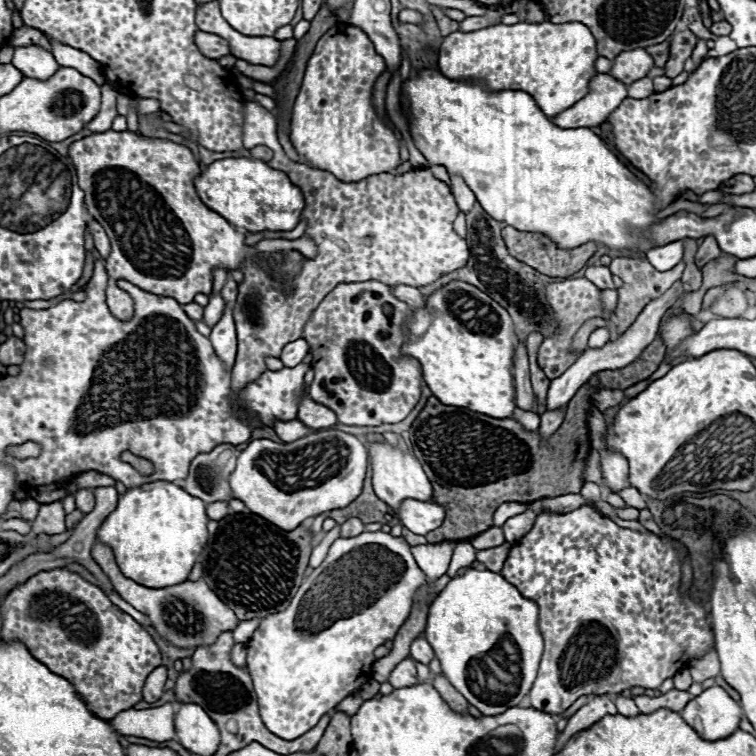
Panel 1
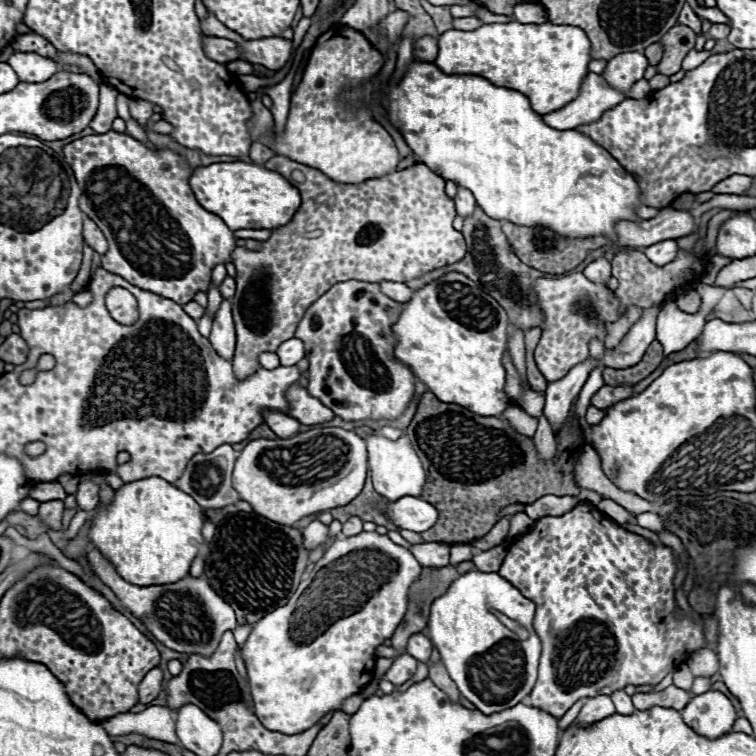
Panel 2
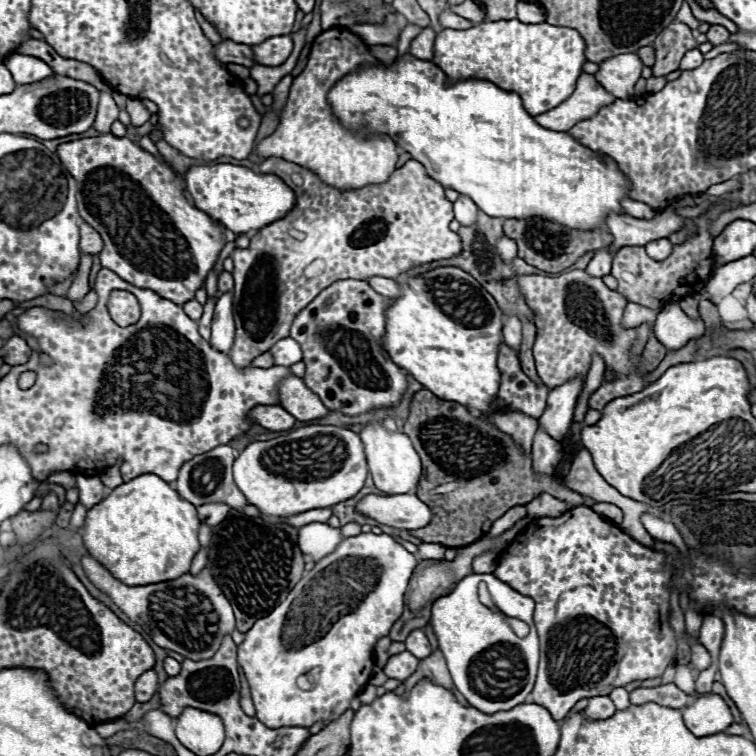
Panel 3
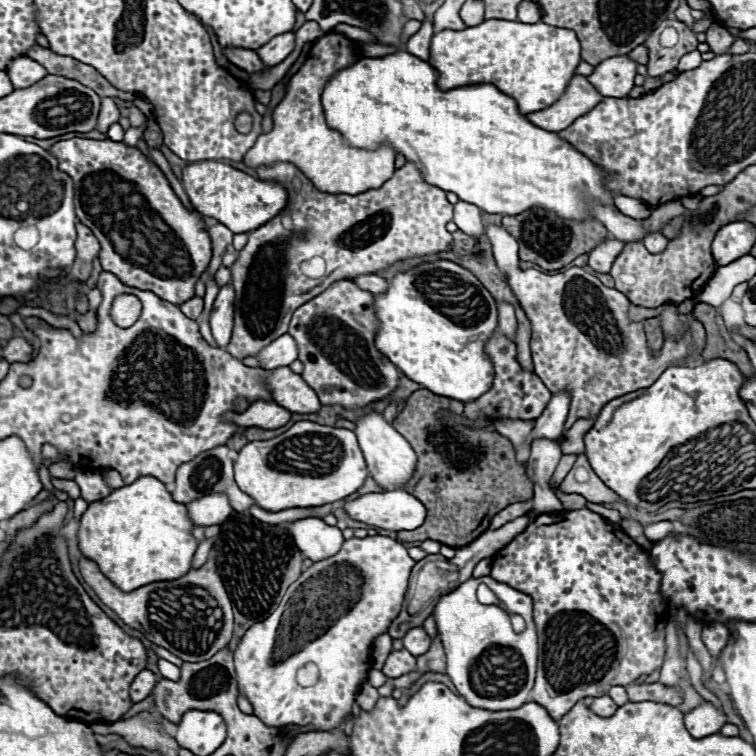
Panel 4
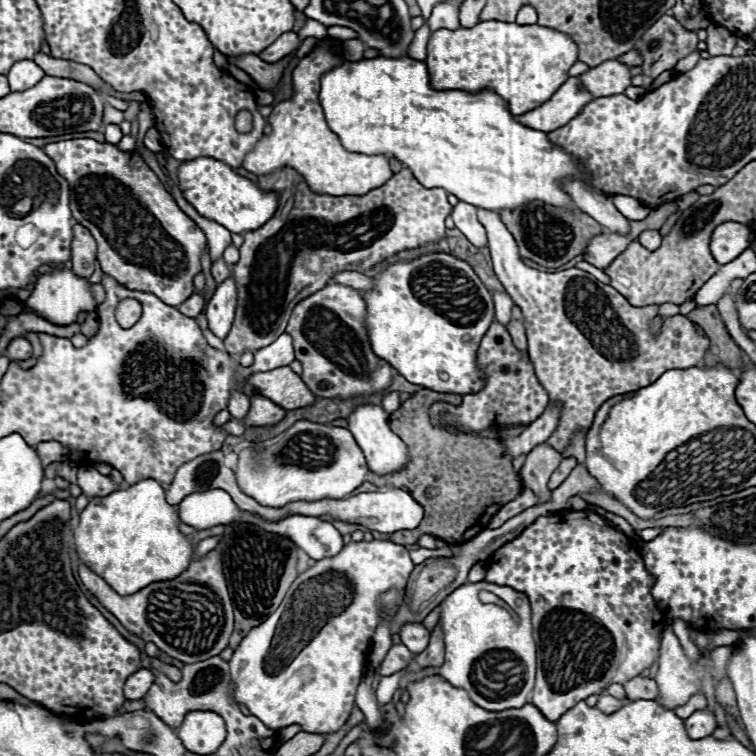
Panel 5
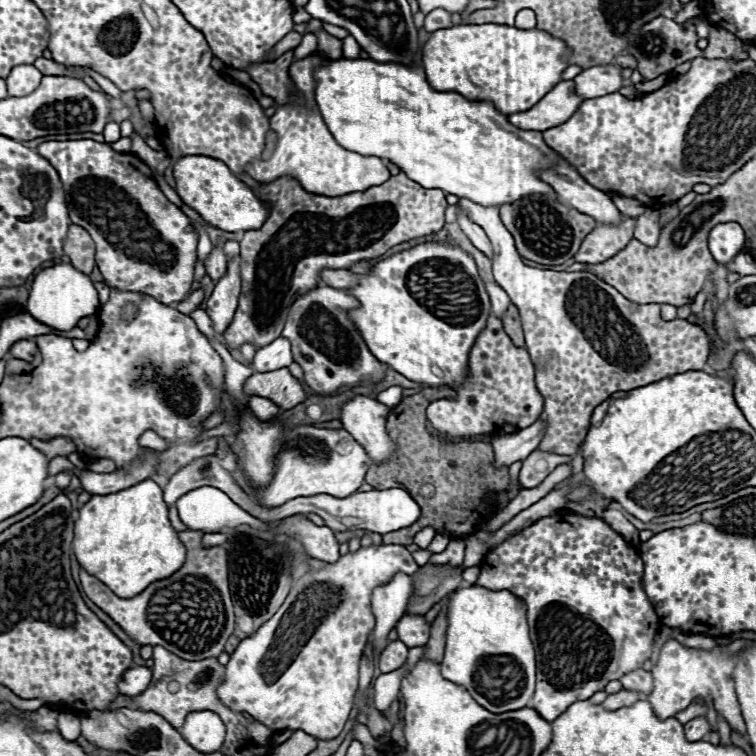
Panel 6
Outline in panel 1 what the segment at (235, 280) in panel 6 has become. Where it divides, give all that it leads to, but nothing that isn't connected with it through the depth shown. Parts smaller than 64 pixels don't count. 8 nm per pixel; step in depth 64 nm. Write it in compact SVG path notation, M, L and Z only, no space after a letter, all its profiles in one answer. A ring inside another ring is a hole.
M226 308L220 322L212 328L212 334L208 336L218 358L224 362L226 370L230 370L236 362L236 330L232 320L232 310Z

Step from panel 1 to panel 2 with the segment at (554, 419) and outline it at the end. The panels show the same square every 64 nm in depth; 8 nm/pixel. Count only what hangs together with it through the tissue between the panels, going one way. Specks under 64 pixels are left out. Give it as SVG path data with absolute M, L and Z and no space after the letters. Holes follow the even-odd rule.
M540 416L540 424L538 424L538 430L534 434L534 444L536 444L536 450L538 450L542 460L552 460L554 458L554 452L556 452L554 430L552 430L550 422L546 420L546 416Z

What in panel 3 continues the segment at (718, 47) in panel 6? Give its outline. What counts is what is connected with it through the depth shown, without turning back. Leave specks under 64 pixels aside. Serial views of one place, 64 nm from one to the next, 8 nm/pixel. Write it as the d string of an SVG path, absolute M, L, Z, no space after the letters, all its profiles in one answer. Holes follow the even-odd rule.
M712 24L712 26L710 26L710 30L706 32L706 36L708 36L708 42L712 42L714 46L718 46L718 44L722 44L722 42L728 42L730 32L728 32L724 26Z

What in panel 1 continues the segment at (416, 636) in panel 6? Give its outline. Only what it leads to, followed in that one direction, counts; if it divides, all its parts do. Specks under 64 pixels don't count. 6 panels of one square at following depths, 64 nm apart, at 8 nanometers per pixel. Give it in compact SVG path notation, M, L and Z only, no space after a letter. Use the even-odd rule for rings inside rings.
M416 638L416 640L412 642L410 656L412 656L416 662L430 664L430 662L432 662L432 658L434 658L434 650L430 648L430 644L428 644L424 638Z

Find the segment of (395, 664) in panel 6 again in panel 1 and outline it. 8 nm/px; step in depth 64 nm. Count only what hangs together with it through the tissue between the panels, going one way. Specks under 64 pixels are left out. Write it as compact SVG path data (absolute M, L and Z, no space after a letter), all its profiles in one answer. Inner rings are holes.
M406 658L402 660L390 674L390 680L388 680L394 688L408 688L408 686L414 686L418 684L418 678L416 678L416 662L412 658Z

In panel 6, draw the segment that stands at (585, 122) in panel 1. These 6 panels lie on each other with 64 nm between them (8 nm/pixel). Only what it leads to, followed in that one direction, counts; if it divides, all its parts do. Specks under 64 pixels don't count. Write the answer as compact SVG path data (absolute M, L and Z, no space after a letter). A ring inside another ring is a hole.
M562 80L536 106L526 112L510 114L508 120L522 130L544 132L548 128L564 124L580 108L582 102L584 100L578 100L578 96L574 96L574 82Z

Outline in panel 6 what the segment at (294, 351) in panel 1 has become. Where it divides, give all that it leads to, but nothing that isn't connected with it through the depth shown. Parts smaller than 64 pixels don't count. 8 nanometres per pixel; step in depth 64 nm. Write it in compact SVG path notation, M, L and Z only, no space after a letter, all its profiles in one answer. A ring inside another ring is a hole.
M280 336L274 342L256 350L252 368L256 372L270 372L270 370L278 370L278 368L288 368L292 362L294 360L292 360L290 342Z

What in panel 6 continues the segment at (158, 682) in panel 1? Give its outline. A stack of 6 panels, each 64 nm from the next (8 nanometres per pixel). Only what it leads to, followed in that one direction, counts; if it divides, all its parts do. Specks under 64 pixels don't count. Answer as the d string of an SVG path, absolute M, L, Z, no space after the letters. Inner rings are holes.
M134 666L130 670L124 672L120 684L118 684L118 690L124 694L124 696L138 696L138 692L144 692L148 688L152 680L152 670L146 668L146 666Z

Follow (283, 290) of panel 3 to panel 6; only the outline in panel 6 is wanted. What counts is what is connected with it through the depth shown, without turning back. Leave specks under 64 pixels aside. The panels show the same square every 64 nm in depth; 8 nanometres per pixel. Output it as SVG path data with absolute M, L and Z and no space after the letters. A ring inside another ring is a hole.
M404 172L392 176L380 186L372 186L366 192L354 192L344 196L320 196L306 192L300 182L292 176L276 178L268 184L260 184L258 196L270 204L270 216L258 230L248 230L240 240L240 278L242 278L242 292L238 310L224 332L228 348L240 348L242 344L270 344L282 334L286 324L286 316L290 304L310 290L314 290L320 280L318 274L326 268L350 268L360 260L374 260L380 258L390 248L410 242L412 238L422 238L434 234L444 228L444 212L446 212L446 194L438 188L422 188L414 180L410 180Z

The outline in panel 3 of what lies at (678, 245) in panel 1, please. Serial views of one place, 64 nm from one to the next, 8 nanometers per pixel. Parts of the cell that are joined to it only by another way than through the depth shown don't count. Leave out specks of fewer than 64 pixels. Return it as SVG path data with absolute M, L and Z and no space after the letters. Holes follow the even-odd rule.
M660 238L660 240L648 242L646 244L646 252L654 260L666 260L666 256L670 256L670 252L672 252L672 242L668 238Z

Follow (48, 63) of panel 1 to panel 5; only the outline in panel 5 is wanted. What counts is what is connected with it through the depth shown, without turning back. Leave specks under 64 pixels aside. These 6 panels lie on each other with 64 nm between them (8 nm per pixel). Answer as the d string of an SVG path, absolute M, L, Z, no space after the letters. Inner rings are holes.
M20 60L18 64L14 64L10 68L10 72L6 76L8 76L8 82L10 82L10 90L22 92L22 90L28 90L34 84L38 84L38 80L42 80L42 76L46 76L46 74L32 60Z

